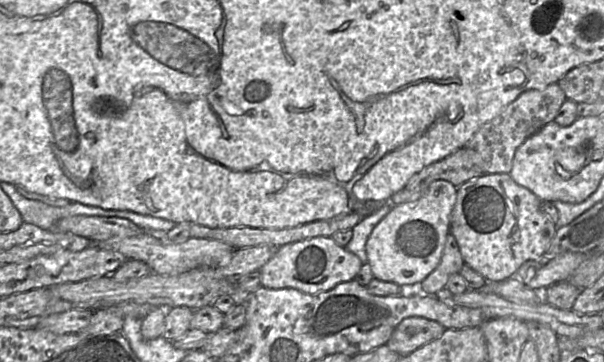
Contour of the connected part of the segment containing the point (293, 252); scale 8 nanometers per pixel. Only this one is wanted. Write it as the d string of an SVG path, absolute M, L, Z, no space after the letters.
M318 236L288 243L275 249L273 256L261 267L261 286L268 289L292 288L305 294L315 294L331 290L342 282L353 280L362 262L355 254L339 246L331 237Z

